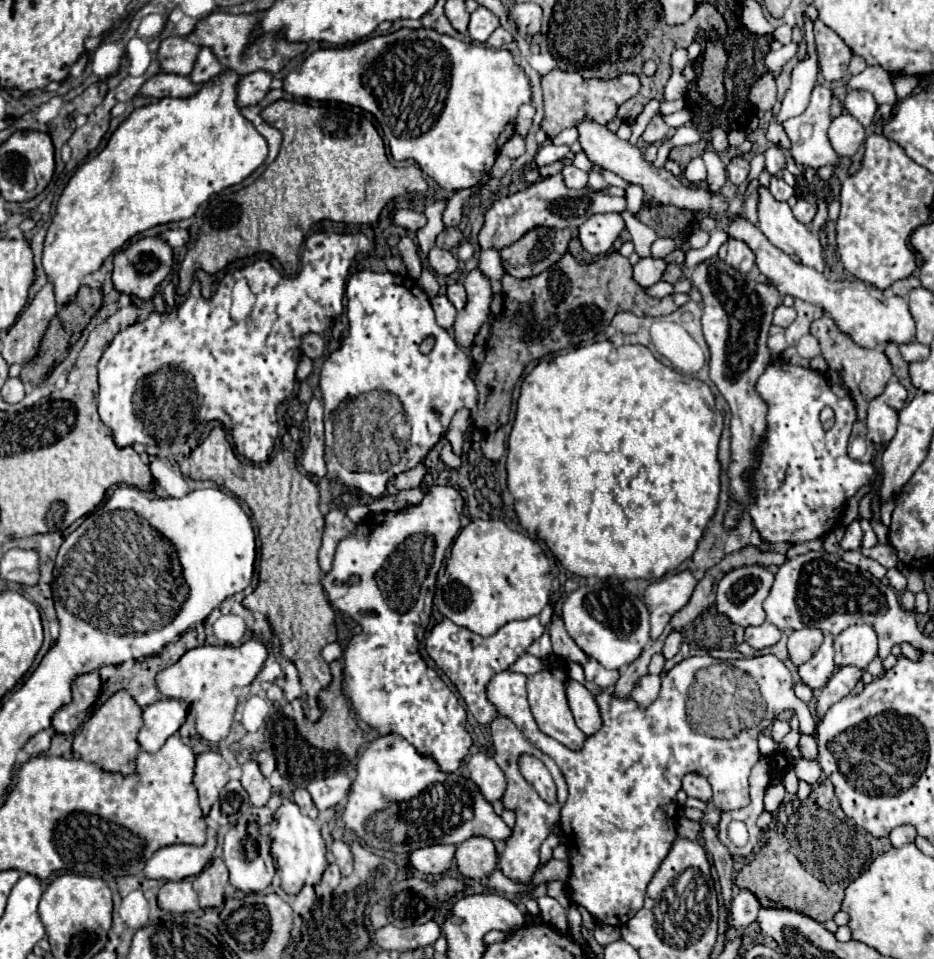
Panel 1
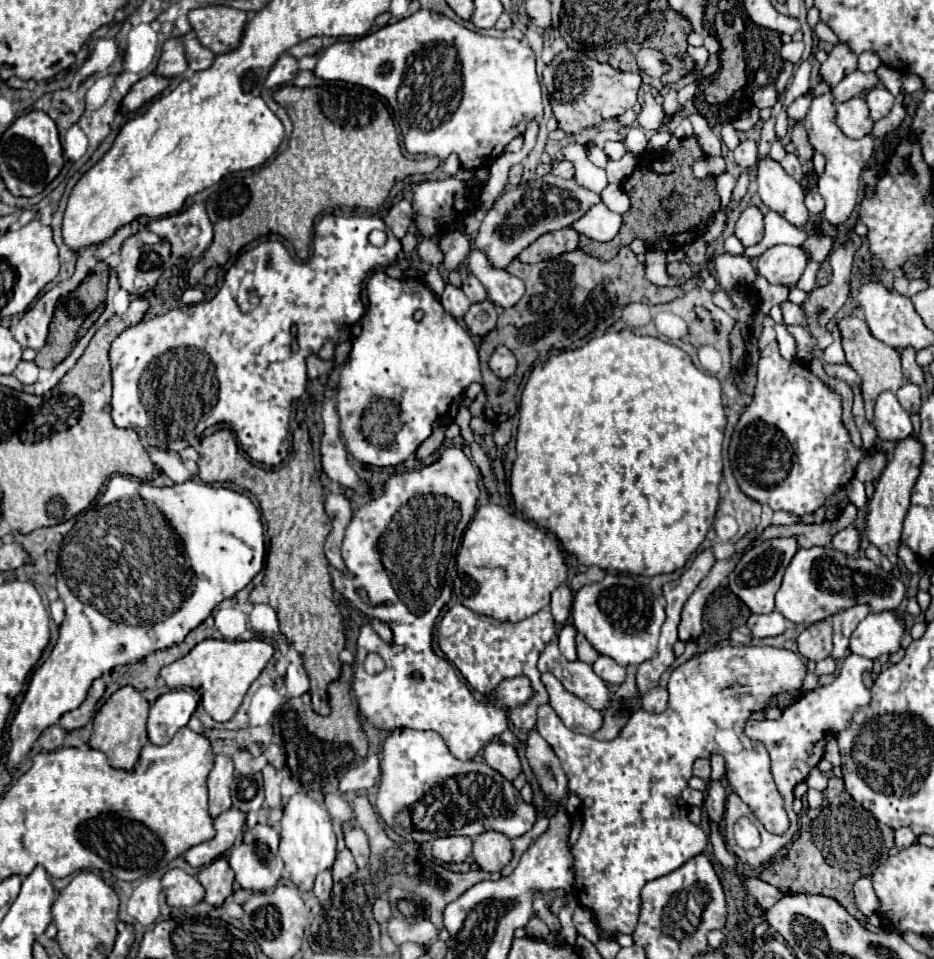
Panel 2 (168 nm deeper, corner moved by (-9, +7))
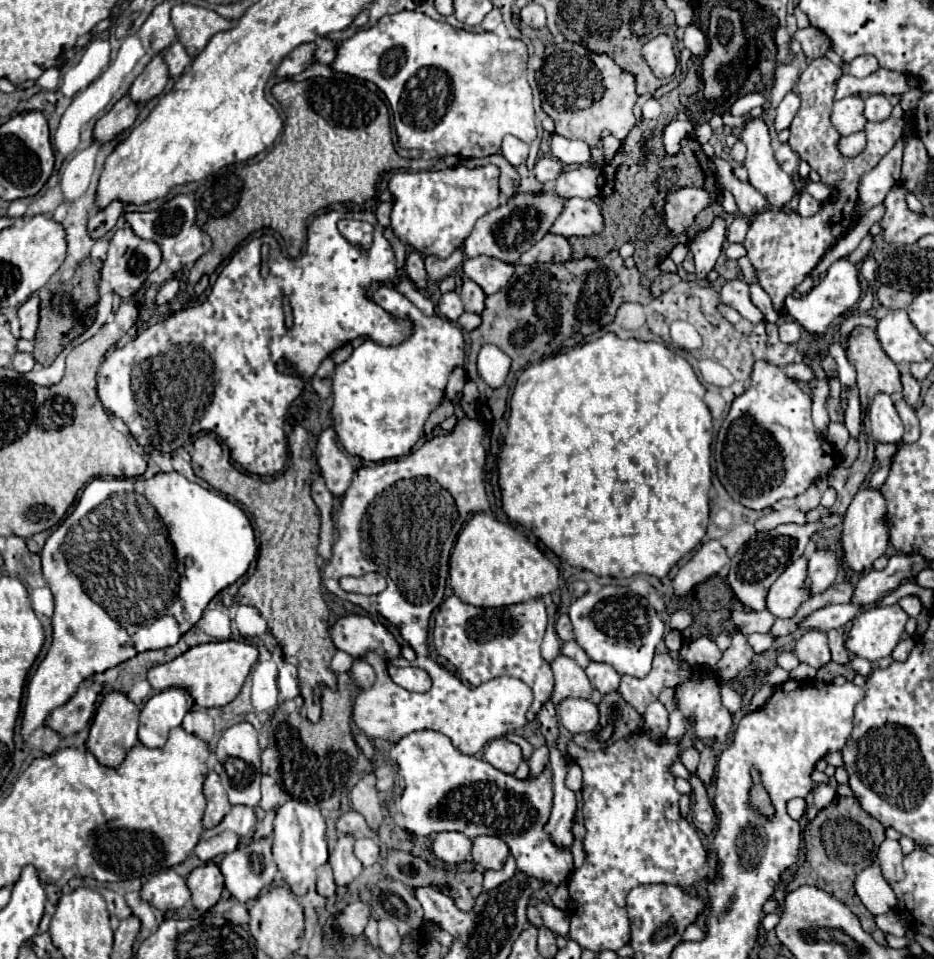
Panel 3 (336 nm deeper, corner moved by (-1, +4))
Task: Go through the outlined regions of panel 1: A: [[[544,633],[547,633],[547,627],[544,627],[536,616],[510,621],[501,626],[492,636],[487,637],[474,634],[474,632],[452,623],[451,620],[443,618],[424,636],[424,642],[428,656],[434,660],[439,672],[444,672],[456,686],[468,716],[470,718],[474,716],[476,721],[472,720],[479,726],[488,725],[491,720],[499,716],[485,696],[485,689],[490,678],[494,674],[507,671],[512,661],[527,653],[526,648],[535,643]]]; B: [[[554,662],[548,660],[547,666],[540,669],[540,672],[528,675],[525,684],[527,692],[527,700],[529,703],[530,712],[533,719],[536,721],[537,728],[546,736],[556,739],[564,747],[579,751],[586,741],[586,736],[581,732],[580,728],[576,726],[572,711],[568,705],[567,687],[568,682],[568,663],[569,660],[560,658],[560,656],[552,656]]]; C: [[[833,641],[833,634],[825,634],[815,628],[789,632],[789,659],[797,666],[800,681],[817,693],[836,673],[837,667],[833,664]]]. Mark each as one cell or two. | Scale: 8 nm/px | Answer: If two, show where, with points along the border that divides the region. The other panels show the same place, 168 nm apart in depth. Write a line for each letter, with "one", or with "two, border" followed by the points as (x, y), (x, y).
A: one
B: one
C: two, border (826, 634), (818, 649), (806, 661), (797, 666)

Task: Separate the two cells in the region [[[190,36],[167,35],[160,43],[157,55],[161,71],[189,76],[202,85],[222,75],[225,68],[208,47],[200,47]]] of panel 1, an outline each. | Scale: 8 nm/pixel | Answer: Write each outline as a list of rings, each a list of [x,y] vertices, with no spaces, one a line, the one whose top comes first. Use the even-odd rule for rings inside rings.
[[[167,35],[160,43],[157,55],[161,71],[189,76],[201,47],[190,36]]]
[[[201,47],[196,64],[194,64],[189,77],[192,79],[192,82],[202,85],[210,82],[210,80],[215,80],[224,71],[225,68],[220,64],[218,58],[216,58],[216,54],[208,47]]]

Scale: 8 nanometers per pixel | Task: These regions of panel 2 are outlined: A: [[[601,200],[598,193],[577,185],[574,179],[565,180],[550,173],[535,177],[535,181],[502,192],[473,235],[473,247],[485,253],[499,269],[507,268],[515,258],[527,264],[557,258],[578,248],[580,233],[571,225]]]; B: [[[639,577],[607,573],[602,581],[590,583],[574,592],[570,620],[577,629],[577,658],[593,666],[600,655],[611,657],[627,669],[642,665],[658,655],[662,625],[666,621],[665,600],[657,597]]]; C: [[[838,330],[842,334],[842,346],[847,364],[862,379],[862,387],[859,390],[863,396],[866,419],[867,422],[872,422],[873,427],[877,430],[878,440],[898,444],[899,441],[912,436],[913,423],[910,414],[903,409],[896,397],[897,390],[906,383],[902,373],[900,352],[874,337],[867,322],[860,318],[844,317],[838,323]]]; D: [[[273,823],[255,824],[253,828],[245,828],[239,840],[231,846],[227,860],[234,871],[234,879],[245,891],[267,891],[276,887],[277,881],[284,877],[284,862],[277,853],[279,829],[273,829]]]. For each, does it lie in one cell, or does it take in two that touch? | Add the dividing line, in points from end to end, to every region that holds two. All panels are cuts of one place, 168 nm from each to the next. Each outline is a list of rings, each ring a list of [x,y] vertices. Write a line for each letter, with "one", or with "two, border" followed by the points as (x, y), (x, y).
A: two, border (570, 227), (564, 226), (545, 232), (534, 240), (518, 257)
B: two, border (578, 634), (581, 634), (600, 654)
C: two, border (895, 392), (887, 389), (884, 390), (875, 399), (872, 422)
D: one

